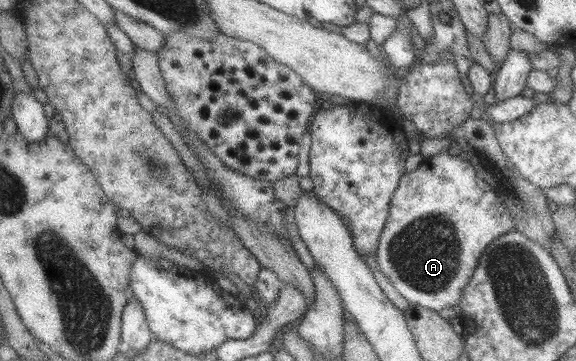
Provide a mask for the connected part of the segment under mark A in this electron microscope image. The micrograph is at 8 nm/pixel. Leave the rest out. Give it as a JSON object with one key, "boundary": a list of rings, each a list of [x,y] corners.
{"boundary":[[[442,151],[423,157],[414,170],[402,174],[398,187],[390,198],[388,218],[378,238],[375,260],[382,274],[408,303],[433,311],[449,307],[456,309],[462,288],[468,284],[484,248],[494,238],[510,230],[514,231],[512,215],[486,182],[476,177],[472,165],[467,160]]]}

